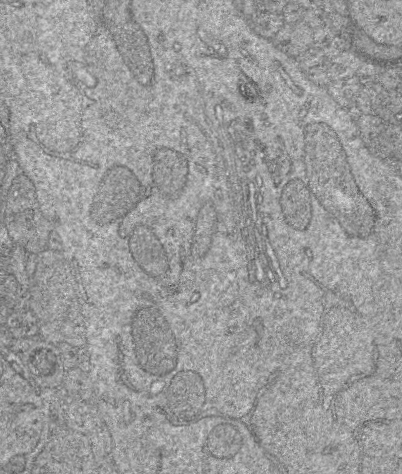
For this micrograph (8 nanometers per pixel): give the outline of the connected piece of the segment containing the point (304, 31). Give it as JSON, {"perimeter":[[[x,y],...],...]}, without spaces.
{"perimeter":[[[303,20],[285,23],[272,41],[283,52],[298,58],[313,46],[313,29]]]}

